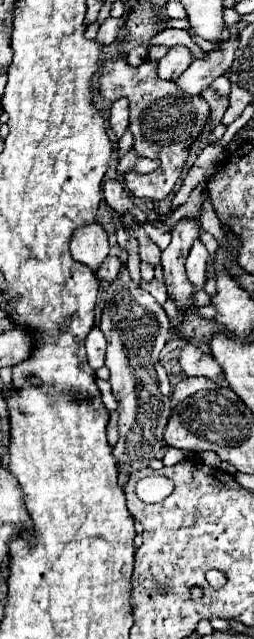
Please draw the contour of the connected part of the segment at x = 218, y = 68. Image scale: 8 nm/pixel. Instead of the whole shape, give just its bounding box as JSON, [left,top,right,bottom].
[173,38,237,96]

